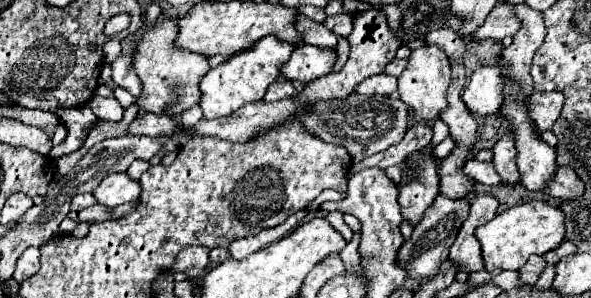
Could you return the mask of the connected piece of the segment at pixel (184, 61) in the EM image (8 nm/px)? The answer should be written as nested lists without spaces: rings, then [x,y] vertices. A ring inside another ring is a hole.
[[[164,18],[154,22],[152,28],[142,36],[134,50],[134,72],[144,84],[142,98],[138,98],[138,106],[146,112],[154,114],[166,114],[166,116],[178,116],[184,110],[192,108],[200,100],[200,78],[208,72],[208,58],[202,54],[194,54],[188,50],[182,50],[174,44],[178,36],[178,18]]]

